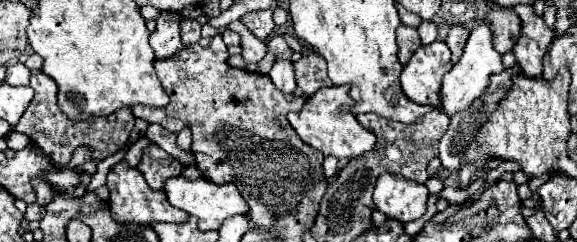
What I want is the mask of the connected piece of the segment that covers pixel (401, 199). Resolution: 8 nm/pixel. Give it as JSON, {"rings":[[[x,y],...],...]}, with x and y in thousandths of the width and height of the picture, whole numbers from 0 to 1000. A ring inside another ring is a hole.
{"rings":[[[662,719],[652,744],[648,843],[659,876],[693,917],[724,909],[738,876],[742,777],[693,719]]]}

